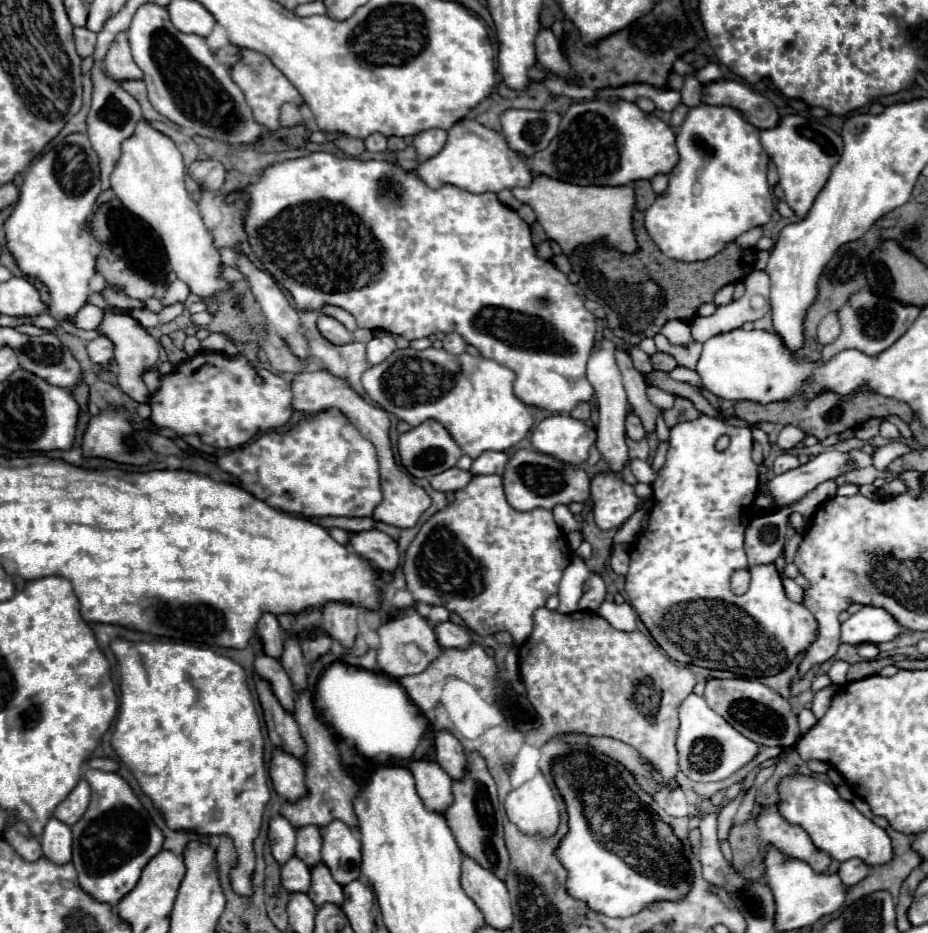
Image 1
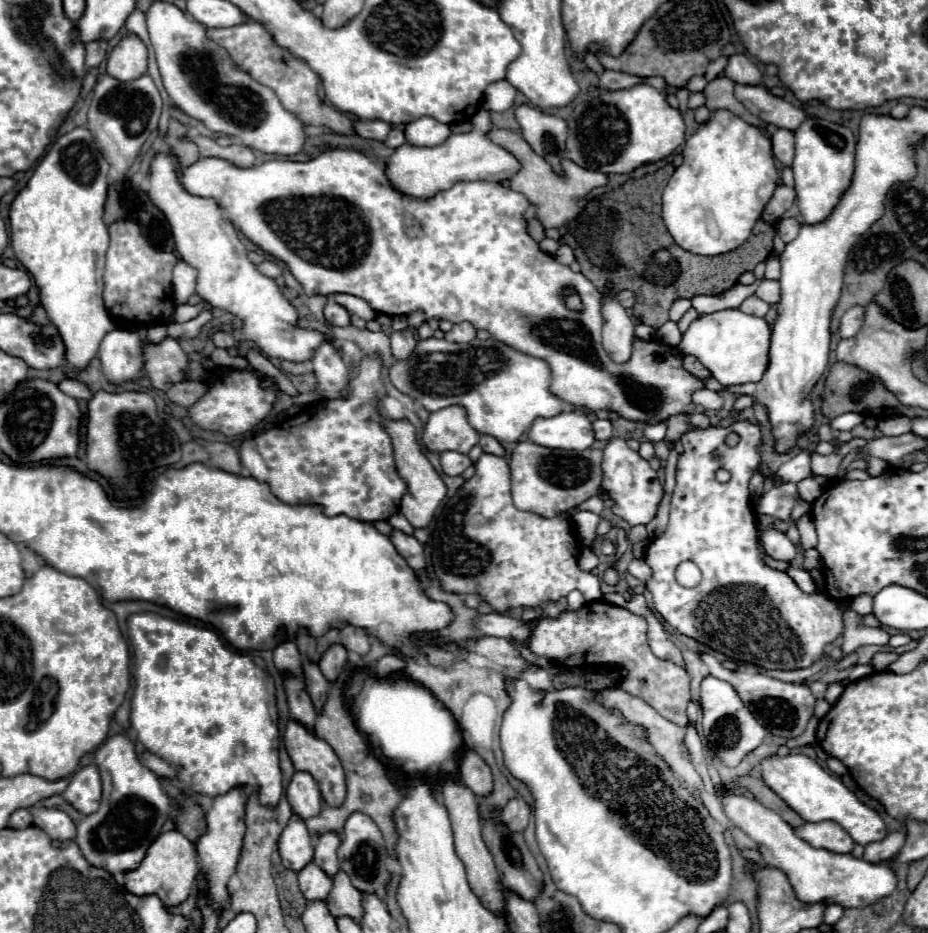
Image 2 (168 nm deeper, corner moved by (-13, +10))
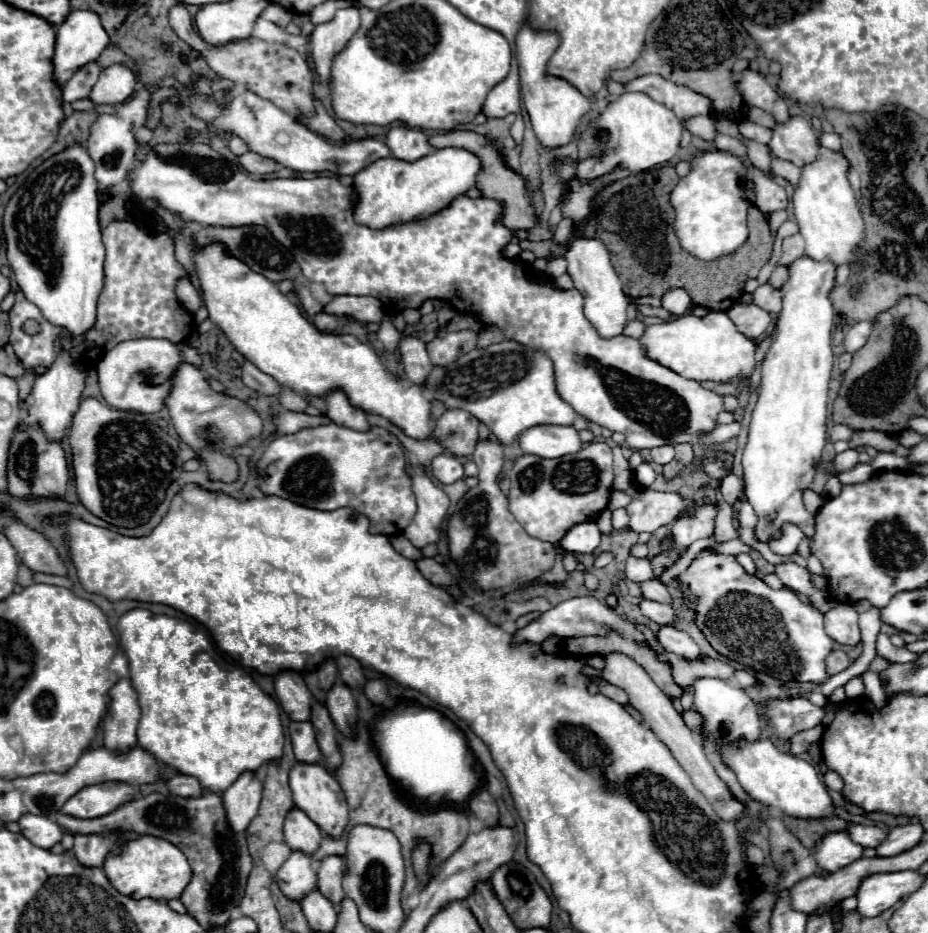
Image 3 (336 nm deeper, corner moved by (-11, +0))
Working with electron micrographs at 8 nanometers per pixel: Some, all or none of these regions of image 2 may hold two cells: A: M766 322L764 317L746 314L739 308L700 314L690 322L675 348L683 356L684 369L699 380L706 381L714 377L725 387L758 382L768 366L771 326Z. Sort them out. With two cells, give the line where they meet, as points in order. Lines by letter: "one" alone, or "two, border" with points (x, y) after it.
A: two, border (683, 356), (693, 355), (710, 372), (711, 376)

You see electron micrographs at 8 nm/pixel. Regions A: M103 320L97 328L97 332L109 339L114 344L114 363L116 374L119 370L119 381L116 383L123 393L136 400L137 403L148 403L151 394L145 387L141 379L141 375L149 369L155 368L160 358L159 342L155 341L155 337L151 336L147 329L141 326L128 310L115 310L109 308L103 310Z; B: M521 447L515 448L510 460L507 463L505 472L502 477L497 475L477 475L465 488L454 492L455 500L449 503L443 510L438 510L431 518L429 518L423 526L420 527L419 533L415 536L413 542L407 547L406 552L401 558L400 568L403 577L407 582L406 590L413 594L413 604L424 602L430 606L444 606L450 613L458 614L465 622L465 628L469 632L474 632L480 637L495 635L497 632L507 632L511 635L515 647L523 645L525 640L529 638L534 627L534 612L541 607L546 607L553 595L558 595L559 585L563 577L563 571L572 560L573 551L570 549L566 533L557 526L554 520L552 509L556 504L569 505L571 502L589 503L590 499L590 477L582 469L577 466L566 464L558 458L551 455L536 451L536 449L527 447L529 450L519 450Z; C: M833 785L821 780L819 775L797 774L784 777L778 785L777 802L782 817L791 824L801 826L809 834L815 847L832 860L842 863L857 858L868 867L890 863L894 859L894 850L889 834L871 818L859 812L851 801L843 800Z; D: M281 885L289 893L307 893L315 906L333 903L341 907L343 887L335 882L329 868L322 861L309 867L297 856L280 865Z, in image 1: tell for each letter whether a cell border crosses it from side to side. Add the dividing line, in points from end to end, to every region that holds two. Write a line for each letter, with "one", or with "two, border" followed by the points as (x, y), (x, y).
A: one
B: two, border (502, 477), (505, 498), (514, 508), (525, 511), (534, 507), (551, 510)
C: one
D: two, border (310, 867), (310, 884), (307, 892)

